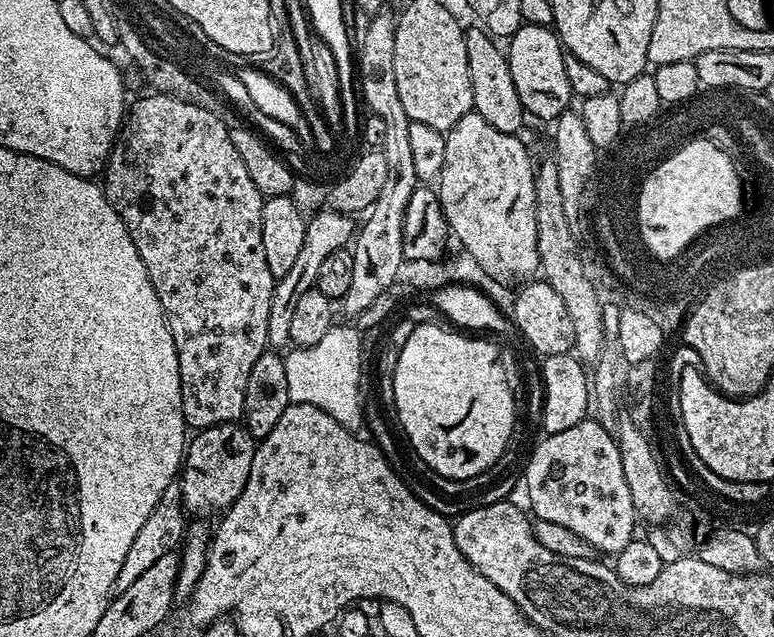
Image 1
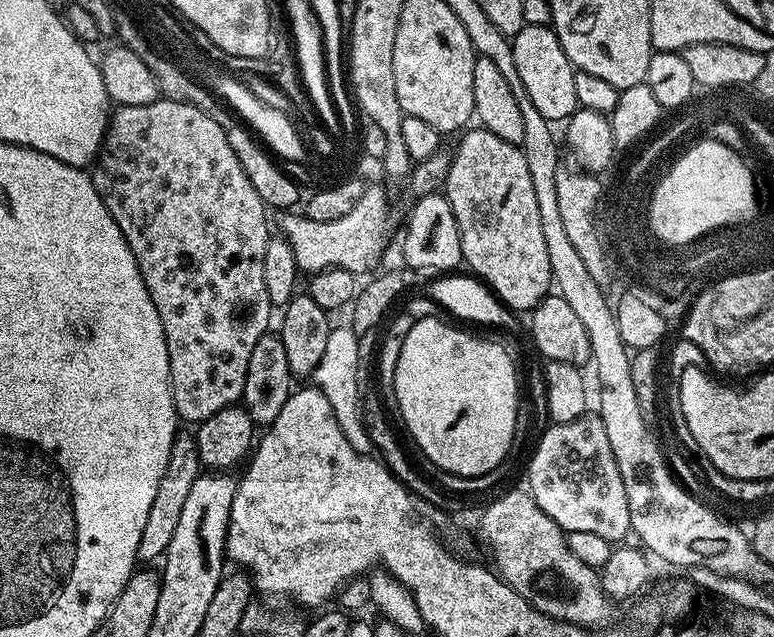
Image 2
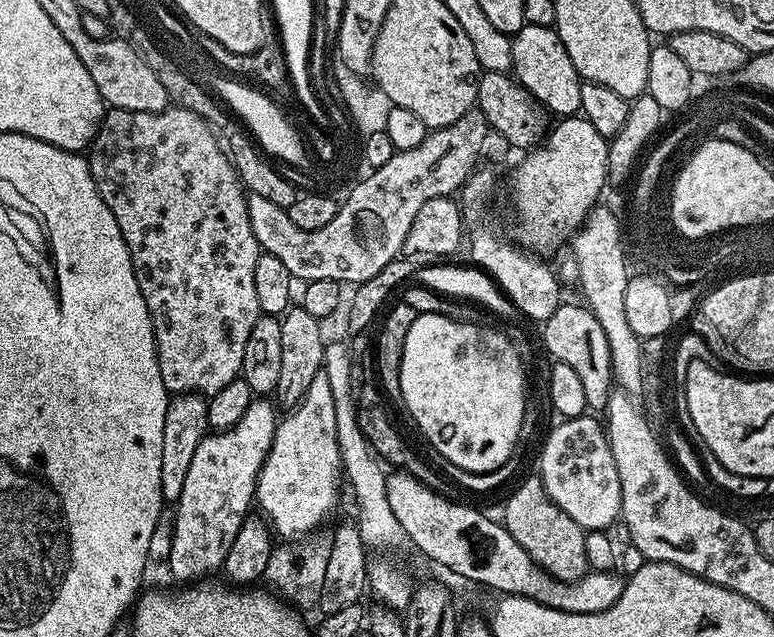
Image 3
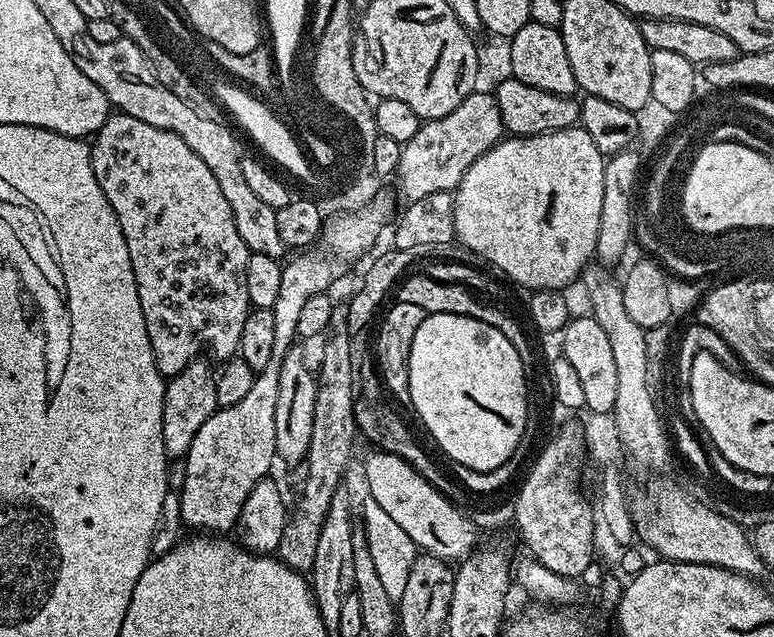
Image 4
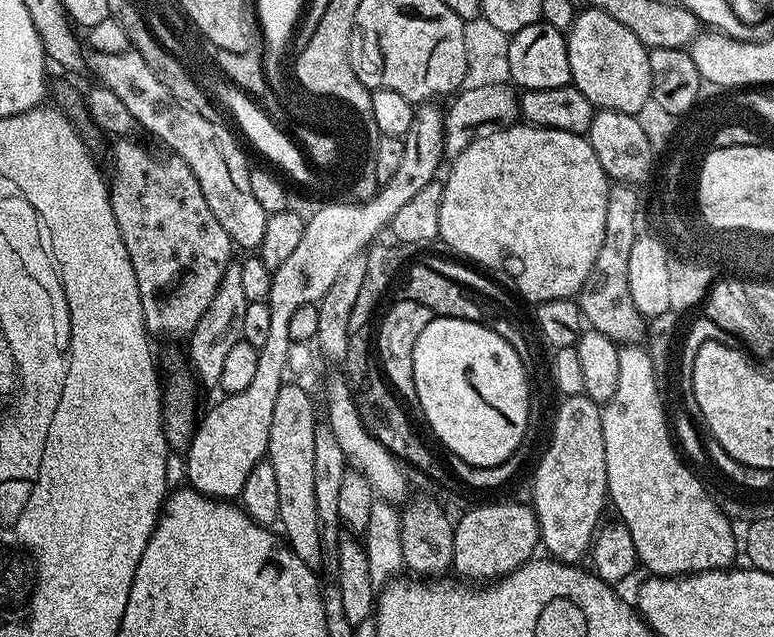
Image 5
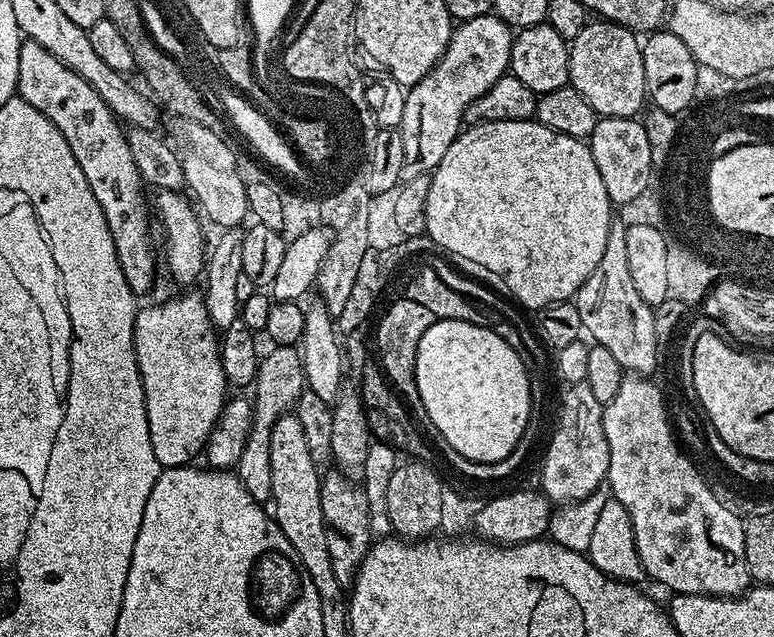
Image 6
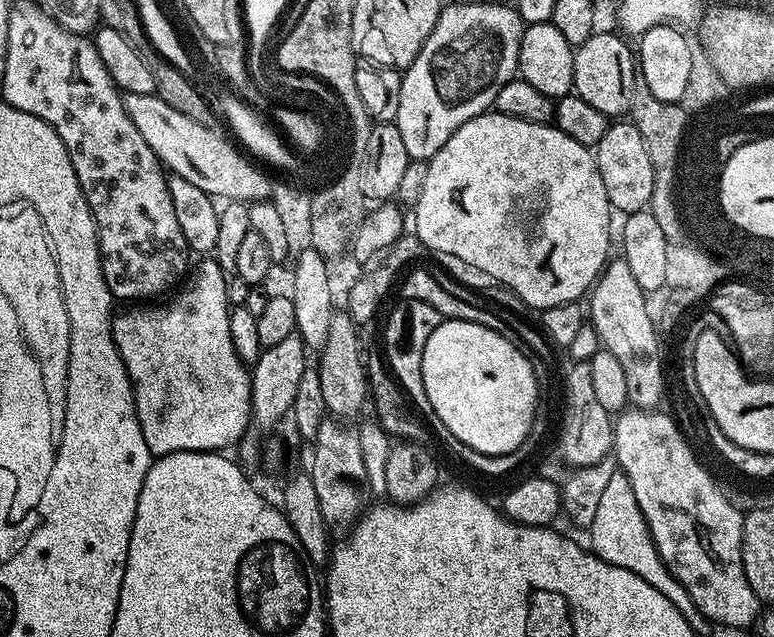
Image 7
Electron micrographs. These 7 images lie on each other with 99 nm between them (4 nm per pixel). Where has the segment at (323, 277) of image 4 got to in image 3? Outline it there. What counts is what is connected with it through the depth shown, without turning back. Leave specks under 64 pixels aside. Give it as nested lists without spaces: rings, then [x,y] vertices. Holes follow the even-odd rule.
[[[254,398],[250,406],[246,406],[246,414],[242,414],[242,418],[238,418],[232,428],[204,436],[202,442],[198,442],[198,450],[194,450],[190,471],[186,474],[186,483],[182,486],[182,494],[174,502],[176,525],[172,528],[172,545],[168,548],[168,568],[172,571],[174,579],[184,580],[180,582],[199,582],[216,574],[212,572],[219,573],[223,569],[230,542],[234,542],[242,522],[253,507],[258,474],[274,442],[278,423],[275,407],[277,408],[277,405],[271,399]]]

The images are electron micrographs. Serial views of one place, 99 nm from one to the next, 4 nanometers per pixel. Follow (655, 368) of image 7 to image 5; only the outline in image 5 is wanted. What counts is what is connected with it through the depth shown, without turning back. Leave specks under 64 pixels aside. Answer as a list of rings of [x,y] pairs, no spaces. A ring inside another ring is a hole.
[[[613,183],[606,198],[606,234],[602,238],[602,250],[594,258],[594,266],[578,293],[578,303],[584,312],[587,327],[593,332],[606,334],[617,345],[640,344],[646,336],[646,317],[634,306],[630,298],[630,282],[626,279],[626,265],[630,262],[630,250],[638,235],[636,219],[640,216],[640,196],[631,184]]]

